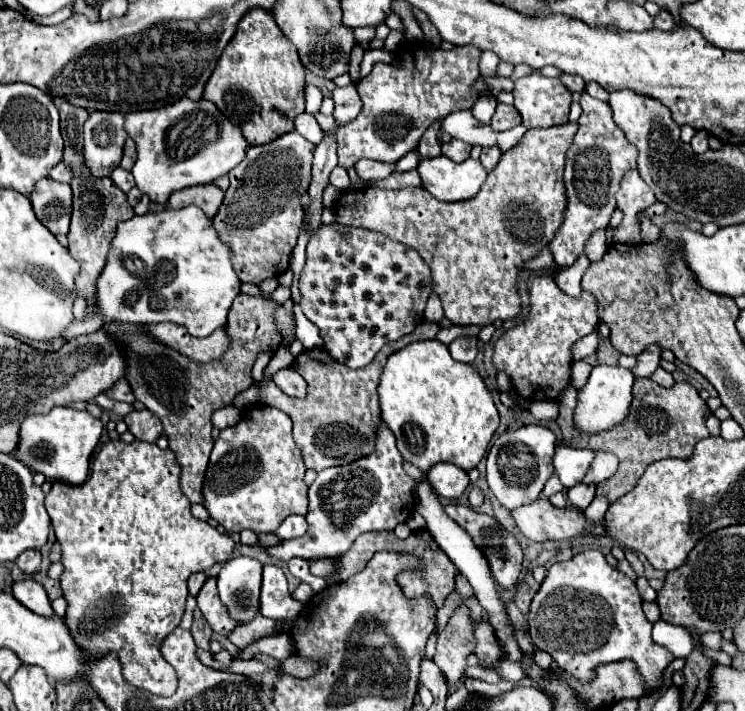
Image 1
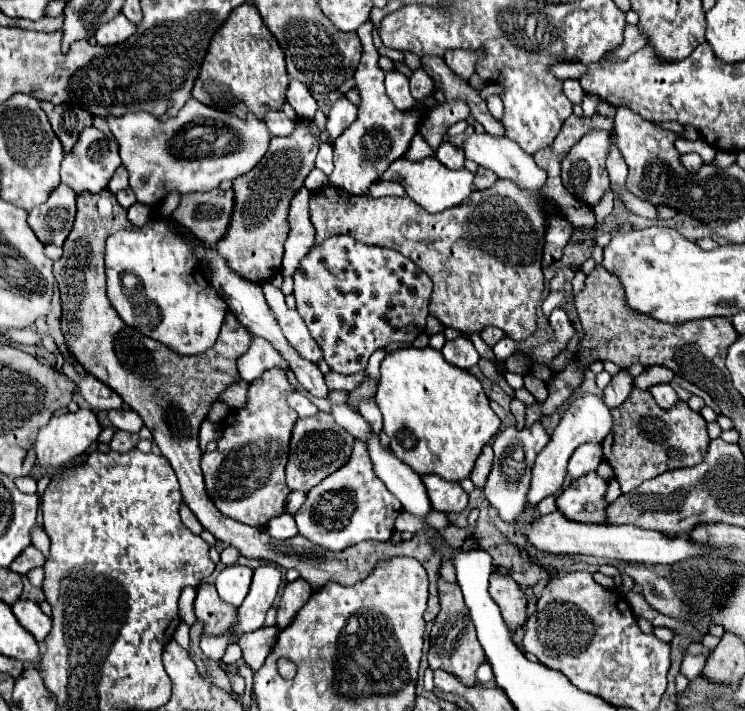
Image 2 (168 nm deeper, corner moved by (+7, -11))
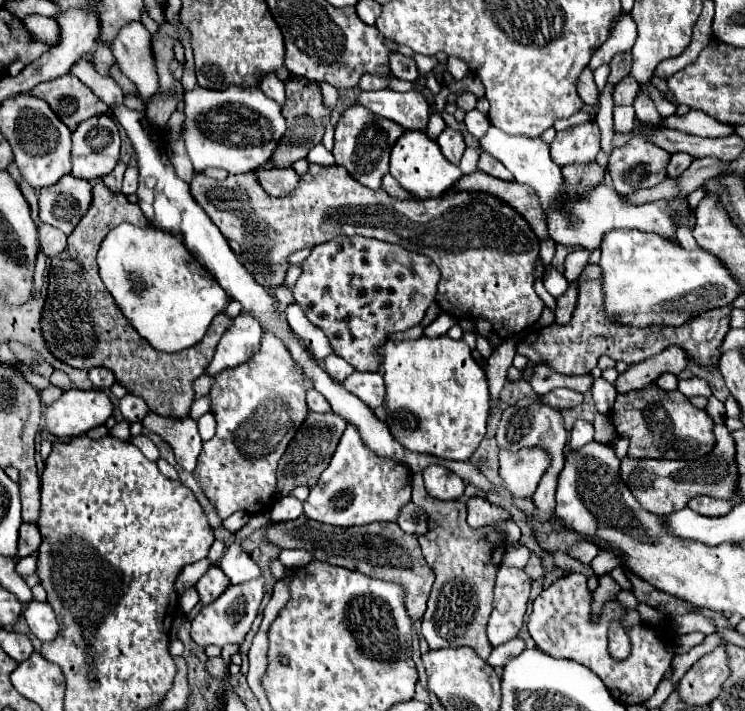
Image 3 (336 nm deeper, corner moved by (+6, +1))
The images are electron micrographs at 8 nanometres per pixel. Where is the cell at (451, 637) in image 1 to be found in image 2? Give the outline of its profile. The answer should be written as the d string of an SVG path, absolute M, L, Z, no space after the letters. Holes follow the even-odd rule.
M439 578L439 602L441 614L435 618L435 626L431 632L431 650L429 650L429 668L431 670L445 670L461 680L465 686L473 686L477 682L475 670L483 664L485 654L475 636L473 622L469 618L469 610L464 603L459 586L447 584Z

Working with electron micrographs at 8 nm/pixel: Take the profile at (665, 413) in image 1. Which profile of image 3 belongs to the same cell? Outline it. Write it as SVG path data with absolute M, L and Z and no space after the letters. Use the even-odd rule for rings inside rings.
M656 384L644 390L632 390L626 396L618 396L612 408L612 420L620 436L630 438L630 458L670 458L670 460L696 460L706 456L714 444L714 422L680 392L664 392Z

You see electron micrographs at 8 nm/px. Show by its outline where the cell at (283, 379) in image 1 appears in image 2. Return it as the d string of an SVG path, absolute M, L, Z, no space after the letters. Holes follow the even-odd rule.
M287 392L287 404L299 414L299 416L315 416L319 410L303 396L303 394L299 394L299 392Z

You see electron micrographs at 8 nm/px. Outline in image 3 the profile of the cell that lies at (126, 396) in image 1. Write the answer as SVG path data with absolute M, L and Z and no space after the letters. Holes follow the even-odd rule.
M90 368L88 370L88 376L90 376L90 382L98 388L98 390L108 390L116 380L114 380L114 374L108 370L108 368Z

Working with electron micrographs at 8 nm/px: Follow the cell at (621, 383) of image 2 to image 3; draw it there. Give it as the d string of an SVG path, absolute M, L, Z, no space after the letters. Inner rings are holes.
M604 378L594 380L594 394L592 394L592 398L594 398L594 404L596 404L598 412L602 412L602 414L610 412L612 404L616 400L616 388L614 388L614 384L606 382Z

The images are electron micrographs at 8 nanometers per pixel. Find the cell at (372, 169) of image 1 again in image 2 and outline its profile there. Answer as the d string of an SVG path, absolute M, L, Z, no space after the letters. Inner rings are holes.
M405 158L395 160L379 180L399 180L405 186L405 192L427 212L441 212L465 202L473 192L473 174L469 170L449 170L437 158L425 158L419 162L409 162Z

